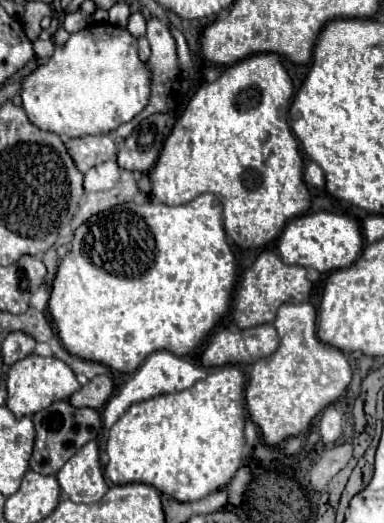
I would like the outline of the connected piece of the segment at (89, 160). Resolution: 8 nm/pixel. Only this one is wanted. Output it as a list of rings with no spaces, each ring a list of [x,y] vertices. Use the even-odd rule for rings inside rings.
[[[83,136],[71,138],[65,142],[67,152],[71,154],[75,166],[85,174],[89,168],[115,160],[117,144],[109,136]]]

